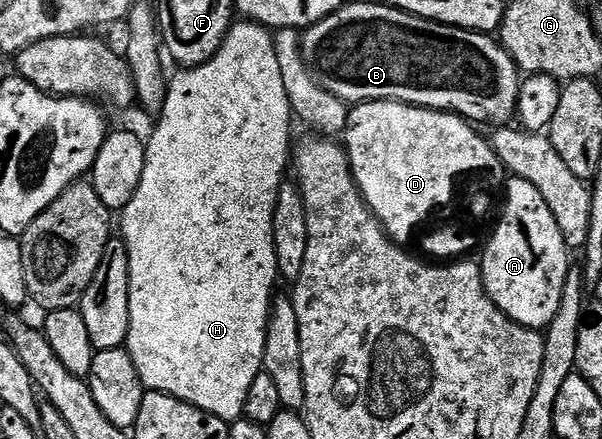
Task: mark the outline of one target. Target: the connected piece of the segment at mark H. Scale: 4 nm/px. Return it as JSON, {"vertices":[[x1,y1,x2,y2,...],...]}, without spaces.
{"vertices":[[236,20,213,59,209,59,204,65,198,65,196,69,180,68,168,80,163,109,158,112,157,120,159,122,156,123,151,138,147,137,145,141,147,153,140,185,133,199,121,210,121,238,127,248,129,271,129,329,125,348,133,359,133,367,137,367,137,375,144,390,167,393,170,397,196,405,201,411,217,415,222,421,230,423,244,416,246,397,254,379,263,368,265,335,271,323,273,298,276,296,275,284,280,284,281,281,277,267,277,251,273,247,273,215,279,189,285,180,283,172,286,169,288,172,289,154,293,149,293,114,289,95,285,95,285,83,281,79,281,67,277,63,272,30,256,21]]}

